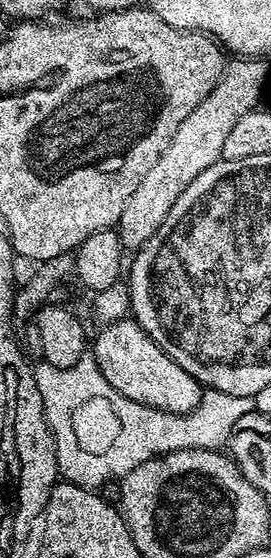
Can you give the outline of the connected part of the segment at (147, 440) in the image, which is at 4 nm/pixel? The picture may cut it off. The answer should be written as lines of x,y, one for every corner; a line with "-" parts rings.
90,355
82,357
80,363
73,367
54,367
52,363
39,360
33,366
33,371
44,407
46,425
54,437
58,476
63,481
70,481
85,489
97,490
98,485
113,477
124,478
136,471
140,463
148,463
148,459
161,457
163,453
181,449
221,450
229,442
232,427
236,427
237,421
244,419
244,415
255,412
254,398
213,391
203,392
202,401
189,412
170,412
141,405
120,395
120,391
116,391
116,387
112,387
108,379
104,379
100,367

